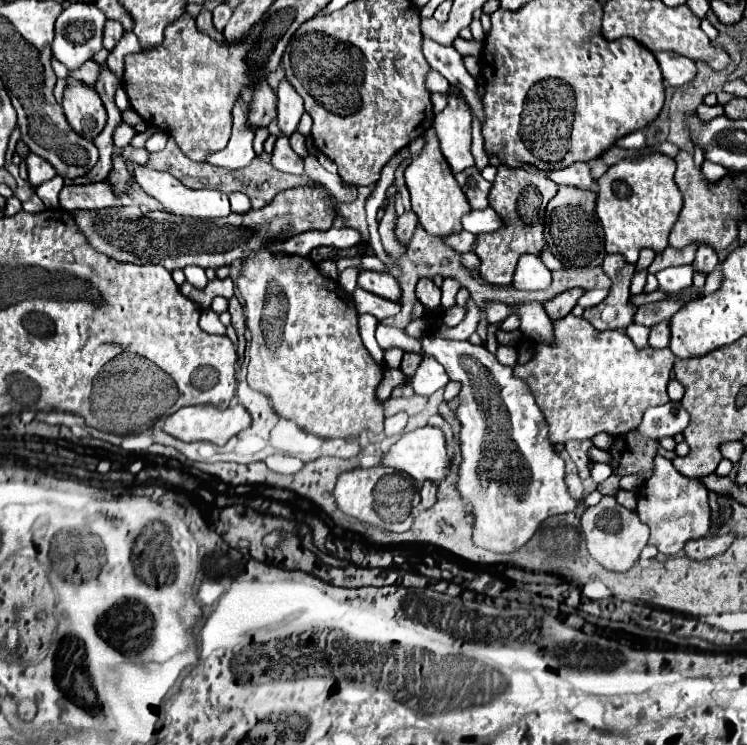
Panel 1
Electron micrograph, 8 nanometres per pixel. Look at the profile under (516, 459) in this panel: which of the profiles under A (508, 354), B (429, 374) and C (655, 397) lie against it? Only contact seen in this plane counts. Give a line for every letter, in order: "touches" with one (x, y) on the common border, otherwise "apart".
A: touches (501, 362)
B: touches (439, 363)
C: touches (536, 404)

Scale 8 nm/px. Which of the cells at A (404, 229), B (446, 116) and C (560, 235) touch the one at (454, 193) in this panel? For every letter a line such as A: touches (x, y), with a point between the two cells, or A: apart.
A: touches (416, 215)
B: touches (442, 152)
C: apart

